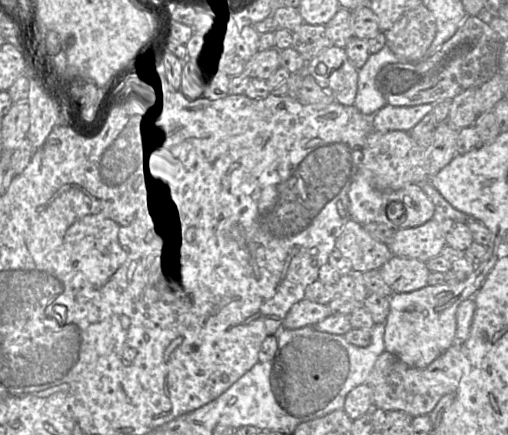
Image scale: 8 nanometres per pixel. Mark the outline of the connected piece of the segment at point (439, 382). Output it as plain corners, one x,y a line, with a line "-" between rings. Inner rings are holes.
452,345
424,368
412,368
396,355
384,351
375,361
366,383
373,391
373,406
384,411
402,411
411,417
428,415
446,394
455,394
471,364
462,346

